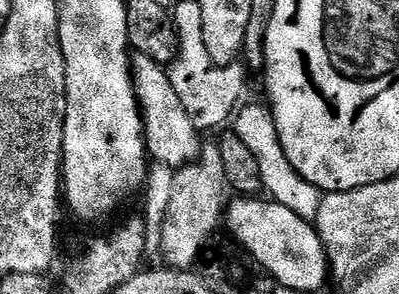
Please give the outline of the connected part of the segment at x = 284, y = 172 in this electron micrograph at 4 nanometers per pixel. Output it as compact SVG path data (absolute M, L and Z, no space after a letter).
M265 105L245 106L237 111L232 122L232 130L240 136L240 140L244 140L244 144L248 144L248 152L256 156L256 164L260 164L265 193L270 193L267 195L281 206L292 208L296 216L307 220L317 219L324 197L323 191L317 190L312 184L308 184L308 180L301 178L296 168L292 168L288 156L284 156L284 148L278 139L273 113Z

